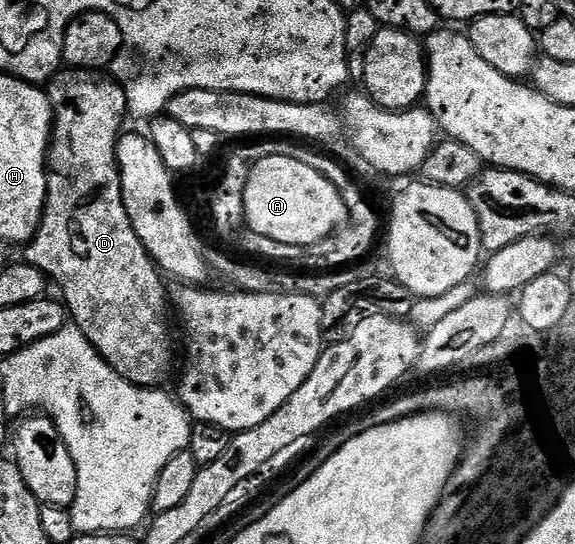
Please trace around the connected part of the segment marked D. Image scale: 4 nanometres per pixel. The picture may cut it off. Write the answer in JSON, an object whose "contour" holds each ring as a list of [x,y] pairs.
{"contour":[[[72,68],[62,69],[53,75],[47,83],[47,93],[49,103],[53,109],[53,133],[49,140],[49,153],[47,155],[47,192],[45,193],[45,211],[41,217],[41,223],[37,229],[37,234],[32,242],[28,243],[23,250],[24,261],[29,262],[35,268],[39,268],[45,273],[46,279],[53,282],[61,289],[60,297],[63,305],[71,319],[72,325],[78,326],[87,336],[87,340],[96,348],[101,359],[108,364],[112,370],[117,372],[123,380],[127,380],[136,386],[146,388],[157,388],[162,385],[165,373],[169,370],[169,365],[173,362],[173,346],[169,343],[169,314],[171,318],[171,302],[167,297],[167,286],[161,283],[163,279],[162,271],[159,269],[153,257],[146,252],[135,228],[131,228],[131,220],[127,216],[127,208],[123,208],[123,196],[121,195],[121,177],[117,171],[117,140],[123,133],[125,118],[129,114],[127,108],[127,96],[125,89],[117,83],[116,78],[105,72],[96,70],[75,70]]]}

